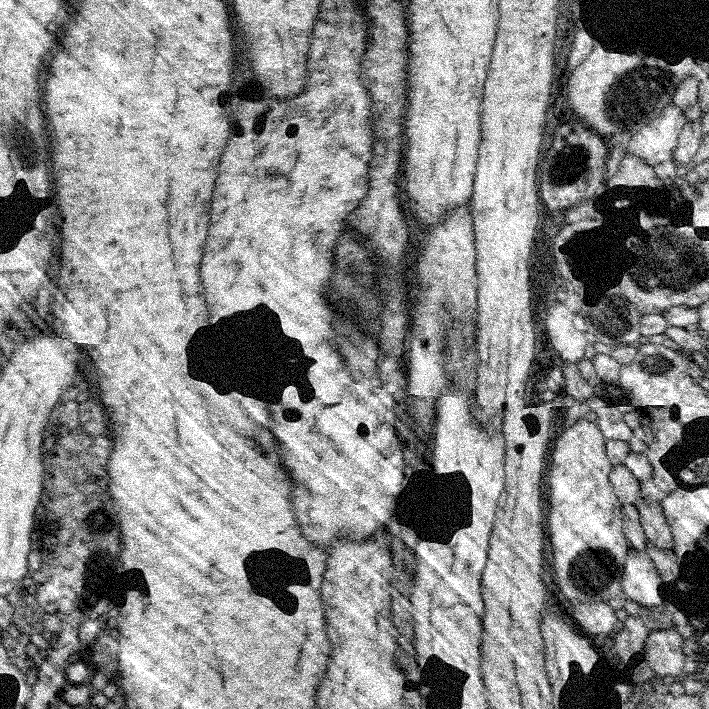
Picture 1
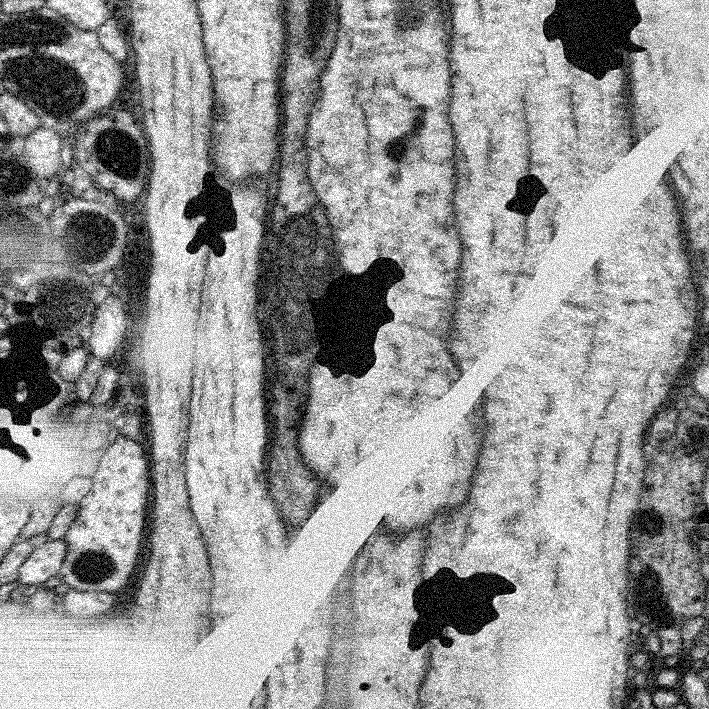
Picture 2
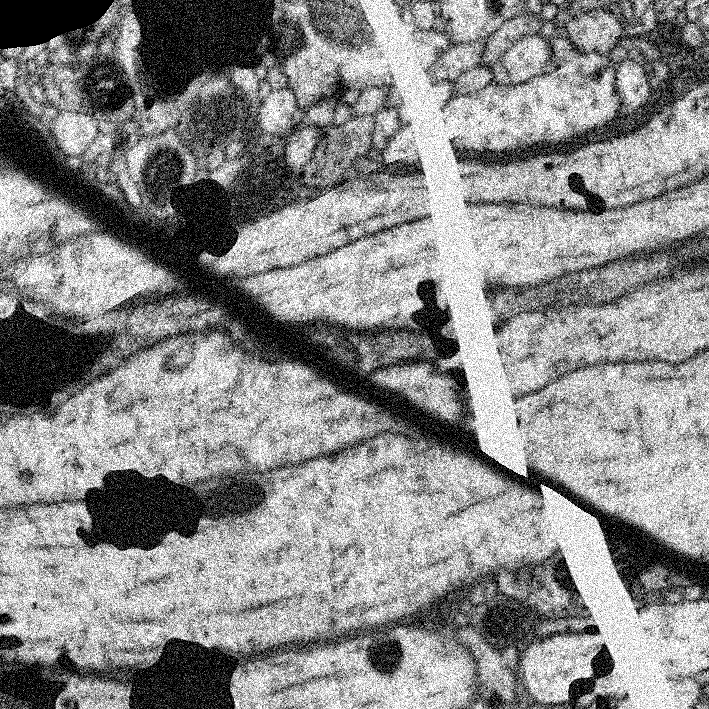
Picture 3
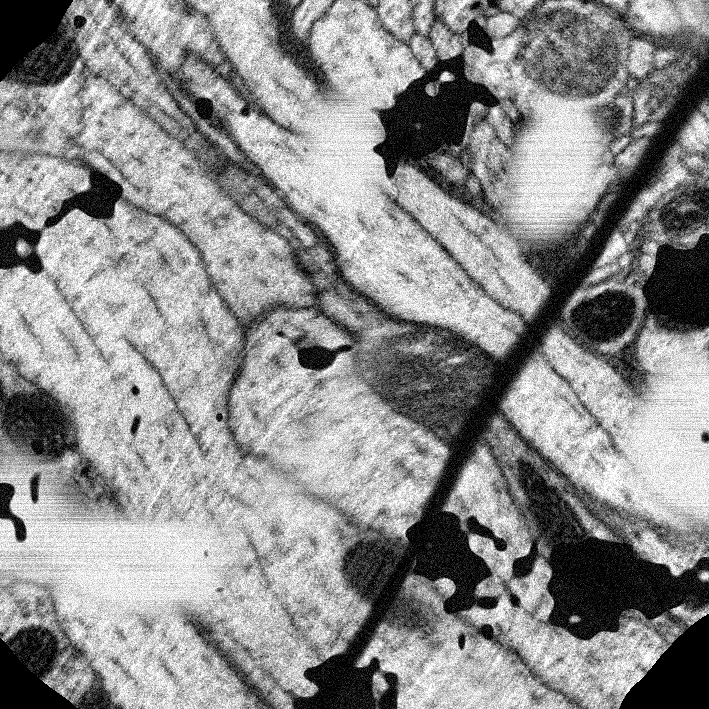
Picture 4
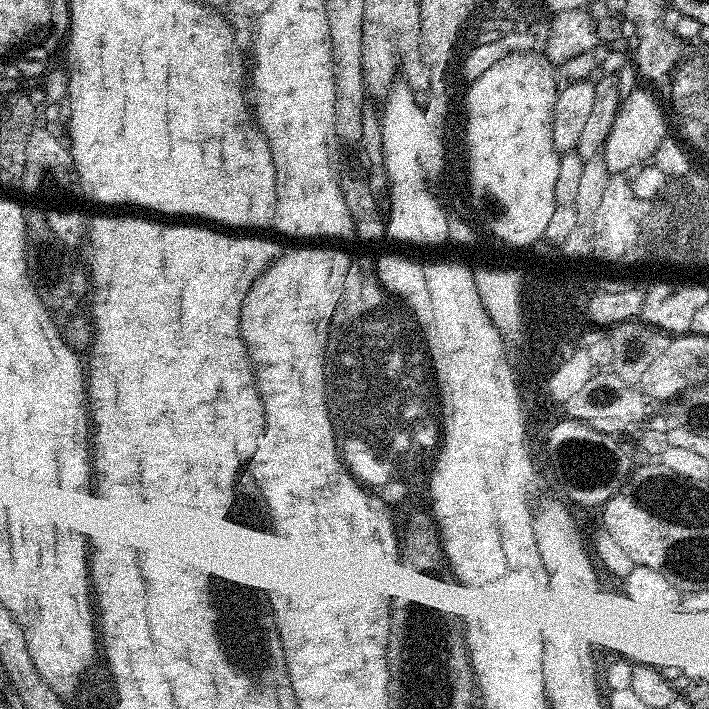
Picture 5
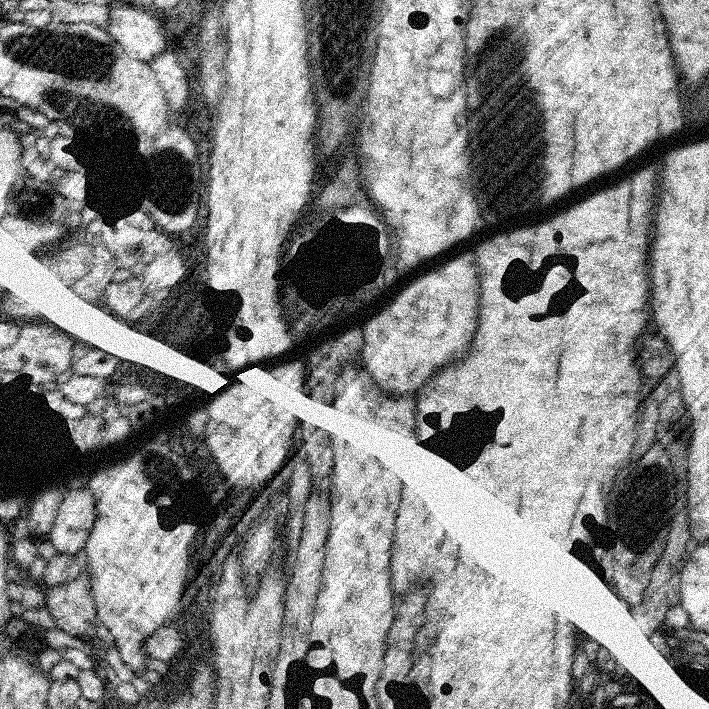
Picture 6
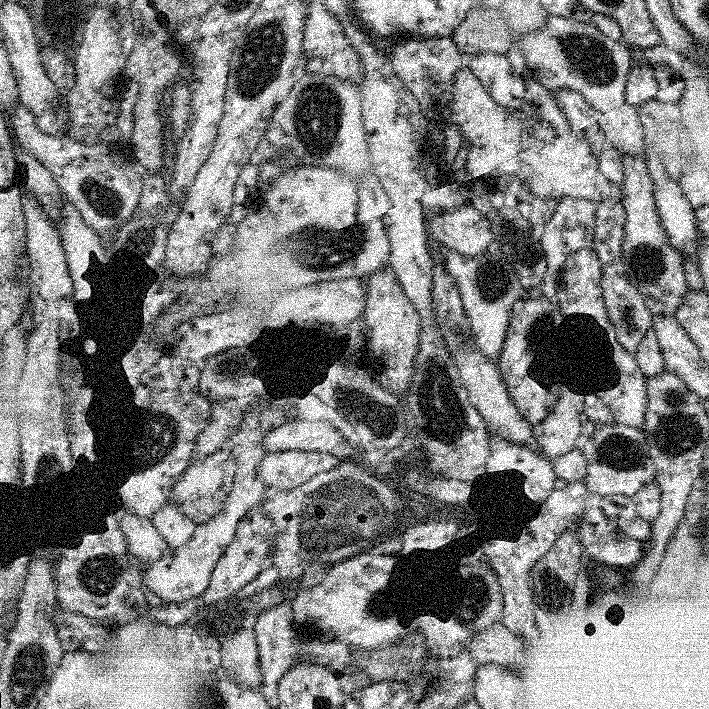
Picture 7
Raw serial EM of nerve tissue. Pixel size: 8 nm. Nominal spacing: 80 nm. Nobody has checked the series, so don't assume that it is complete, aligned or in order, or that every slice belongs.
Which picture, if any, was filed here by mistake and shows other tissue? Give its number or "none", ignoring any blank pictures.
7

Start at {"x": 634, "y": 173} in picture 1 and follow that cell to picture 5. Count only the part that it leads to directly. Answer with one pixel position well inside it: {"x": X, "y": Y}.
{"x": 692, "y": 464}

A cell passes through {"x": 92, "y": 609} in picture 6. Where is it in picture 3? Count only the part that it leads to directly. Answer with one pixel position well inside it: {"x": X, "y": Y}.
{"x": 599, "y": 34}

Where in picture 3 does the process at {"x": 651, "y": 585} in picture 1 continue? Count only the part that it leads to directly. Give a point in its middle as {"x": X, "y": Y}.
{"x": 527, "y": 55}

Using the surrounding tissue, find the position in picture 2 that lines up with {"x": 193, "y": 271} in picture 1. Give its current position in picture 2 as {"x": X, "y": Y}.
{"x": 474, "y": 253}

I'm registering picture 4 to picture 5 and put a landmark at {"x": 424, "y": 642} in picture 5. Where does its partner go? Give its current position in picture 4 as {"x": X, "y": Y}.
{"x": 554, "y": 514}

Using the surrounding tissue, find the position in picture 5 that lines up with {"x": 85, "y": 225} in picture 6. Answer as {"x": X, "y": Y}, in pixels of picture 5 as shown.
{"x": 657, "y": 410}

